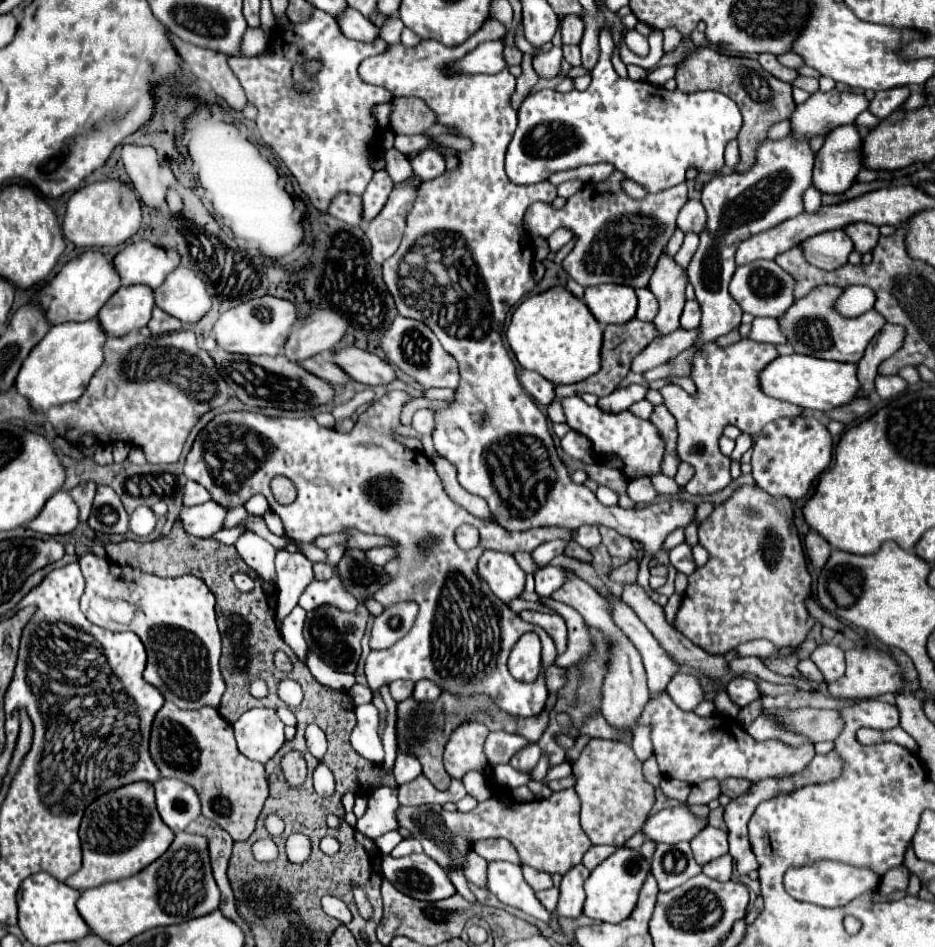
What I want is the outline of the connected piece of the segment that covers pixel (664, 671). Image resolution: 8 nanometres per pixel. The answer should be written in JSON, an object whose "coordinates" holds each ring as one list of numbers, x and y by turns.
{"coordinates":[[610,595,610,597,606,597,606,601,610,603,614,623,628,635,628,639,636,645,636,649,642,655,646,675,648,675,650,699,654,699,656,695,660,695,660,691,666,689,668,681,672,679,672,675,676,673,676,669,680,665,676,665,672,659,668,659,666,651,660,647,656,637,644,627,644,623,636,617,636,613,620,597]]}

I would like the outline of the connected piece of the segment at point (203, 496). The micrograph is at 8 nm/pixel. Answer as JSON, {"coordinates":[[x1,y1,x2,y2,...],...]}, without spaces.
{"coordinates":[[188,481,186,487,184,487,184,499,182,503,192,507,192,505,200,505,200,503,206,503,210,501,210,495,204,487,200,487,196,481]]}

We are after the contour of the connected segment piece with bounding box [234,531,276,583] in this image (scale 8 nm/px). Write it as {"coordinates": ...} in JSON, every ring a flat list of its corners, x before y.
{"coordinates":[[244,531,238,541,234,543,236,551,240,553,240,557,268,583,276,581,276,573,274,573,274,547,264,541,262,537,258,537,252,531]]}

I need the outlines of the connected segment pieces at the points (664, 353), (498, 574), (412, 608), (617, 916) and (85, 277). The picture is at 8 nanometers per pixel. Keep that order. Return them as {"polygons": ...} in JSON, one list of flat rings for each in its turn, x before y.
{"polygons":[[[678,329,672,335,656,337,648,347,644,347,644,351,640,351,640,355,636,355,636,359,632,359,632,371,646,373,648,369,670,361,680,351,692,347,692,343,696,343,696,337,698,337,698,329,692,331]],[[484,551,478,559,478,575,504,603,510,603,524,591,526,573,520,569,520,565,510,553]],[[404,601,404,603,394,603,392,607,384,607,382,615,374,619,370,631,370,649,384,651,386,647,392,647,410,631,416,615,418,607,414,601]],[[626,847,616,849,614,855,610,855,606,861,602,861,586,879,586,901,582,913,594,921,608,921,608,923,620,923,624,921,636,907,638,891,650,873,650,863,642,857,636,857,638,853]],[[84,251,80,257,68,261,60,273,34,297,34,301,46,311,48,321,52,325,64,321,88,321,94,319,100,307,116,293,120,287,120,277,116,275,116,267,112,261,100,251]]]}

